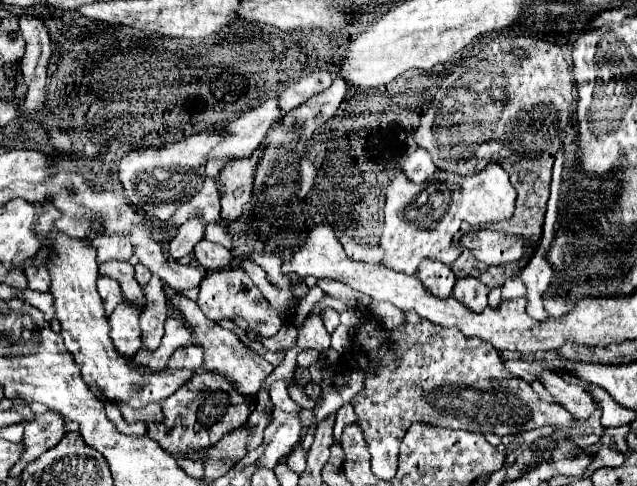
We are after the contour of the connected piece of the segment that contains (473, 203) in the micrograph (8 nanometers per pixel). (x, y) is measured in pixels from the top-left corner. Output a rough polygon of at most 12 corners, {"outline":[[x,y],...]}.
{"outline":[[500,163],[386,191],[384,265],[450,265],[462,223],[514,213]]}

